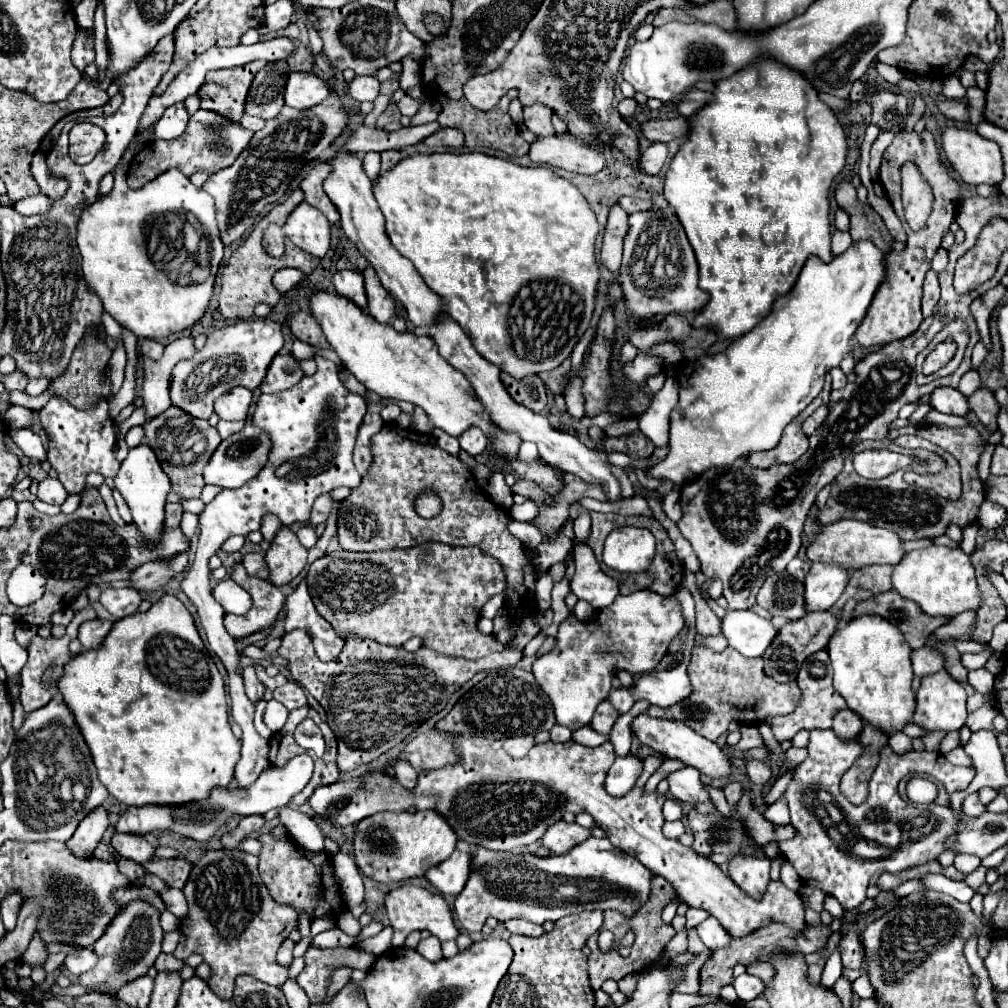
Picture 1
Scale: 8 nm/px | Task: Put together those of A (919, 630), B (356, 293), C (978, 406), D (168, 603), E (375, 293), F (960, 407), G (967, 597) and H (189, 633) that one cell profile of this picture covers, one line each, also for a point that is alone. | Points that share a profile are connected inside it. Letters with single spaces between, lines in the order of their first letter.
A
B
C
D H
E
F
G

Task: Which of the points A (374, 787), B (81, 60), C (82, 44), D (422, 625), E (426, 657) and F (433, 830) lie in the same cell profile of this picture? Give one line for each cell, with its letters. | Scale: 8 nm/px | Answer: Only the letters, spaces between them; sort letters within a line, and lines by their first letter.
A
B C
D
E
F

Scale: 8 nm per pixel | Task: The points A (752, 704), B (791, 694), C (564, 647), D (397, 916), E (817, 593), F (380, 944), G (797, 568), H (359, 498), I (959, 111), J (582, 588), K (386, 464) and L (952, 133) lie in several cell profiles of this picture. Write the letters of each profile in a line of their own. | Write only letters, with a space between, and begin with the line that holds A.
A B
C
D
E
F
G
H K
I
J
L

